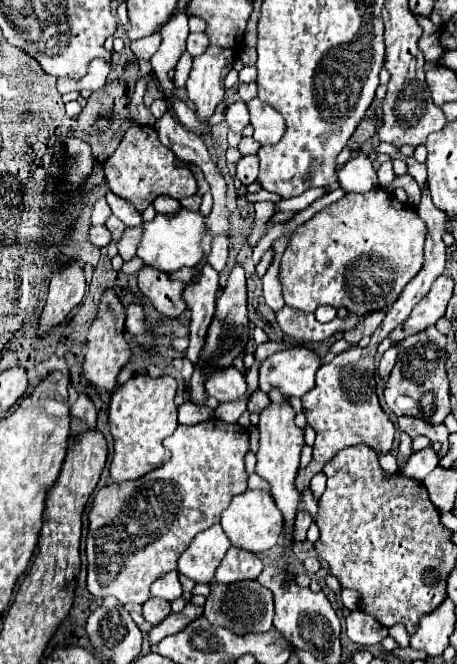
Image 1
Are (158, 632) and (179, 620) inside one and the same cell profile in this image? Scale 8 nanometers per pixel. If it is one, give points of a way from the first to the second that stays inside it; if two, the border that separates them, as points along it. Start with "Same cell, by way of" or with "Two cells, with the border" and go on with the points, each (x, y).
Same cell, by way of (168, 626)

